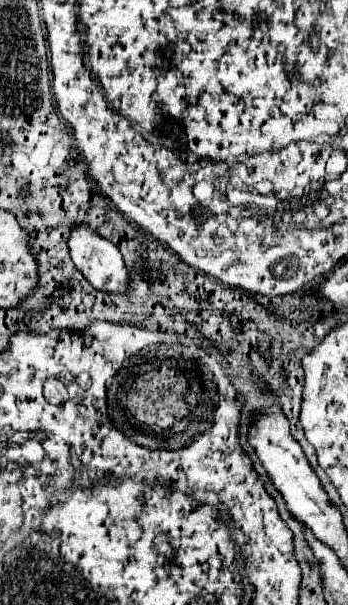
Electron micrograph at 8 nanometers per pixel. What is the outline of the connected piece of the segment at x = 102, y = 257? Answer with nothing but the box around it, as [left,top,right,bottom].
[69,225,131,295]

